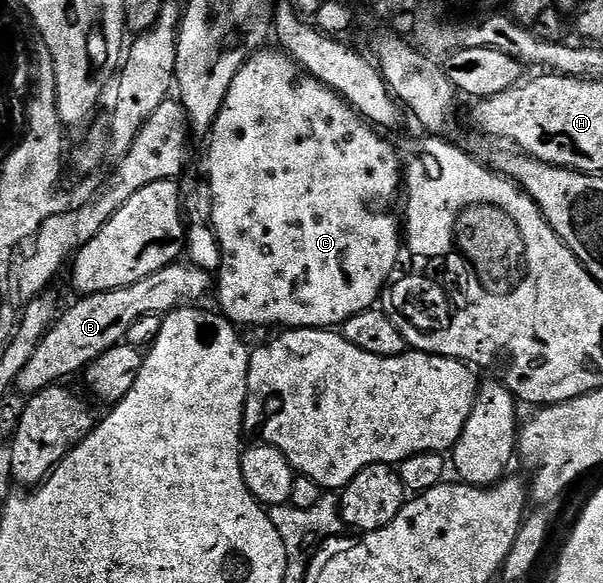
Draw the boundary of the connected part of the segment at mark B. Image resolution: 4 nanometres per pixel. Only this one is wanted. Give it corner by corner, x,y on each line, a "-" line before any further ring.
175,263
156,271
156,275
148,275
148,279
140,279
140,283
132,283
128,287
113,289
107,293
83,296
78,299
82,301
76,302
67,313
65,310
60,319
55,320
36,347
32,359
24,363
24,371
20,371
16,382
17,392
33,395
50,385
65,382
65,377
70,377
73,373
81,374
86,366
104,355
104,351
108,351
113,345
123,344
136,319
144,319
148,315
165,315
187,303
201,302
198,300
209,289
211,292
212,277
207,270
189,263

